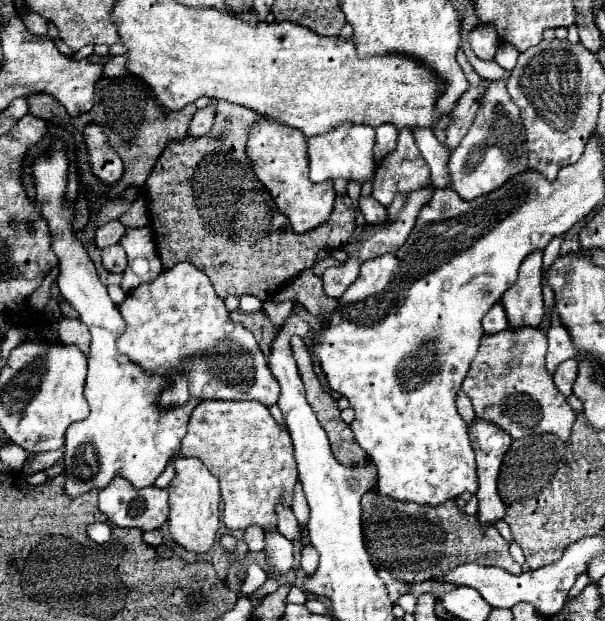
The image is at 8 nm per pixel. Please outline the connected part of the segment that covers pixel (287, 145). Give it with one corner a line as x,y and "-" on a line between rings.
264,120
248,132
246,152
248,152
248,158
252,160
254,174
268,188
278,210
288,216
292,228
298,234
310,232
318,224
328,222
328,216
332,214
332,208
334,208
336,192
332,188
332,182
322,182
322,184
310,182
308,142
302,132
296,132
294,128
284,128
284,124
274,120

